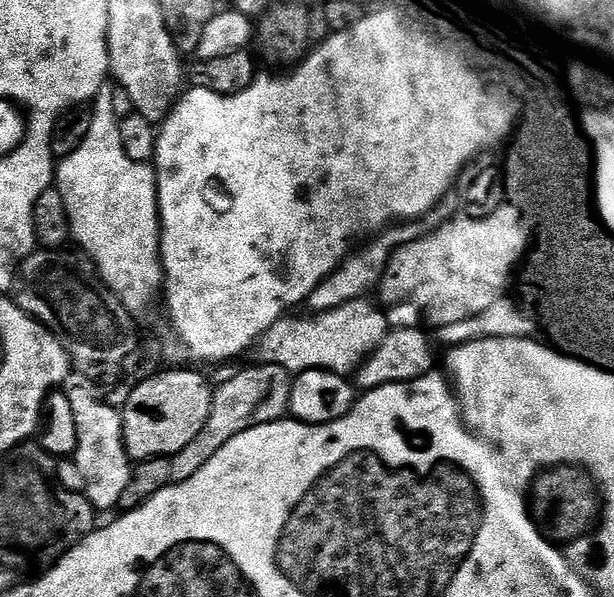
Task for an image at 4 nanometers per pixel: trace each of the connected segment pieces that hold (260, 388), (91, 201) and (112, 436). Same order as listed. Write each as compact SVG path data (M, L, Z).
M259 366L260 368L248 368L237 376L232 376L221 388L217 387L212 394L210 406L210 418L206 418L206 426L202 426L202 434L186 446L178 455L171 457L172 479L179 482L194 478L230 438L238 438L238 434L249 432L251 428L257 428L263 424L274 424L278 420L285 419L288 412L288 403L292 393L293 377L287 372L275 366Z
M100 108L90 114L90 123L88 126L88 133L82 142L82 146L78 146L71 152L69 156L63 157L55 165L55 183L54 191L60 195L64 203L64 209L68 215L68 230L71 239L76 239L76 244L85 252L86 255L92 259L92 264L96 267L98 275L104 279L104 288L108 292L115 290L123 300L131 307L131 309L146 308L151 309L152 299L157 299L158 289L162 284L162 265L160 262L160 207L158 206L158 198L156 197L156 174L151 167L148 168L144 162L137 162L128 156L123 144L120 141L120 129L118 127L118 117L108 108Z
M80 388L75 392L74 390L68 392L68 397L70 398L70 406L74 406L74 426L78 428L78 446L76 447L76 451L74 453L74 461L78 470L81 471L82 479L85 482L85 488L83 495L88 497L88 501L92 504L92 507L96 509L97 513L104 514L104 512L108 512L117 507L120 497L123 493L125 493L126 486L128 486L131 482L134 464L133 461L128 459L128 451L126 450L126 446L124 445L124 418L123 415L119 411L116 412L111 408L108 404L103 404L100 400L95 400L94 397L91 396L90 393L87 392L86 389Z

